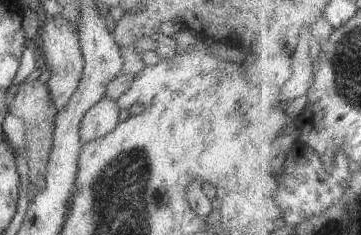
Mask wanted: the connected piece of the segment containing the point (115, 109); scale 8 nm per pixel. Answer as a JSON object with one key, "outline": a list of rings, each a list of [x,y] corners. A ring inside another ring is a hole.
{"outline":[[[104,97],[94,104],[82,118],[79,134],[82,143],[87,143],[110,134],[118,126],[118,114],[121,108],[117,101]]]}

